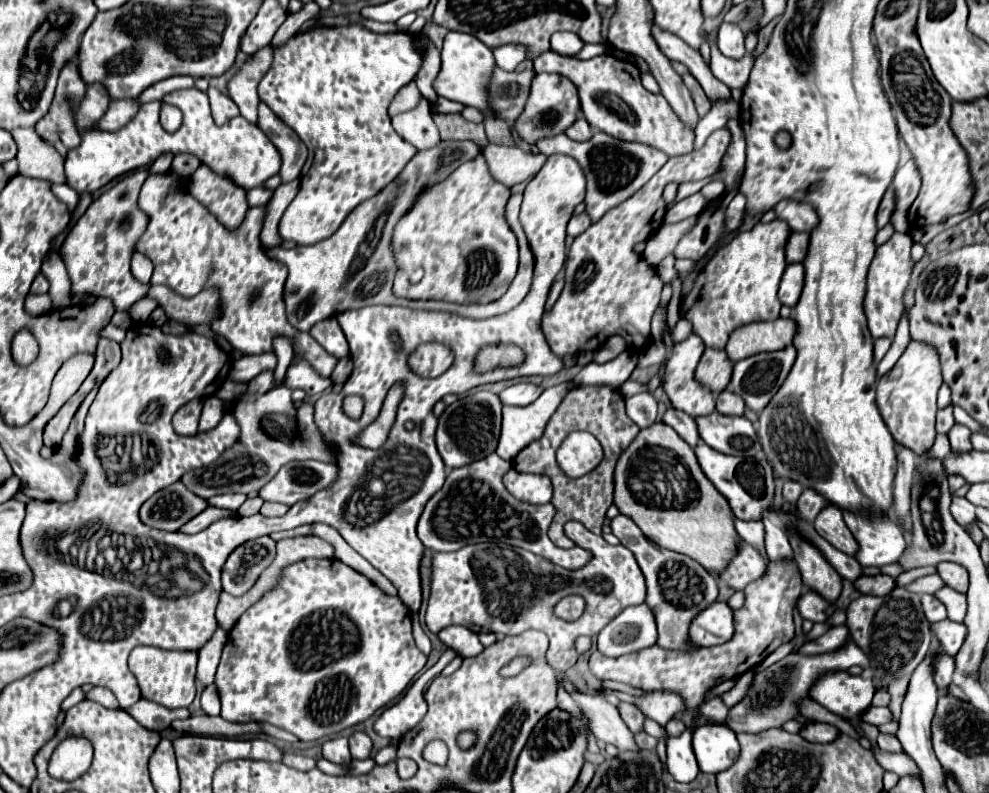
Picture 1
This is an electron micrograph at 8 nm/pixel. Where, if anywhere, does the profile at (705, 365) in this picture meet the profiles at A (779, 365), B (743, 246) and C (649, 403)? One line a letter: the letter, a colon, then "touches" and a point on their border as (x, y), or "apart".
A: touches (731, 374)
B: touches (715, 348)
C: apart

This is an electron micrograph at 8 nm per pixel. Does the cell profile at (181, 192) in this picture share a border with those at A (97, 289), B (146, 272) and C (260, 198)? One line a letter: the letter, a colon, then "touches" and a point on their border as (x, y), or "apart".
A: touches (144, 211)
B: touches (151, 262)
C: touches (257, 206)

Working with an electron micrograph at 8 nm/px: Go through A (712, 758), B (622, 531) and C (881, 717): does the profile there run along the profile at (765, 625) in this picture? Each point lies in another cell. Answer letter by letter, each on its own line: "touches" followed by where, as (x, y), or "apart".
A: touches (716, 723)
B: touches (676, 651)
C: apart

